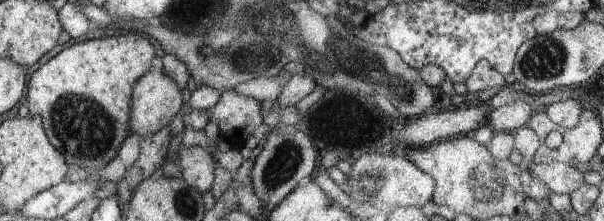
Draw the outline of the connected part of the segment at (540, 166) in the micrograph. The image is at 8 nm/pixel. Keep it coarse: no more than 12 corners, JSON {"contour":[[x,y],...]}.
{"contour":[[560,161],[532,164],[530,173],[559,195],[585,183],[577,166]]}

